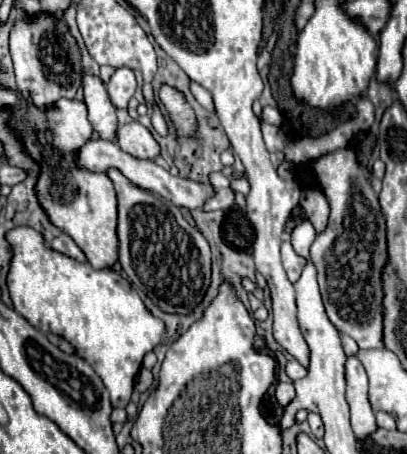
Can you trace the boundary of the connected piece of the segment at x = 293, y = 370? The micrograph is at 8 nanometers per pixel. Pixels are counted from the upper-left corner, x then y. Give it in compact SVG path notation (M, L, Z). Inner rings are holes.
M291 359L291 361L287 363L287 367L285 367L285 373L287 373L287 377L289 377L291 381L297 381L297 379L303 379L303 377L307 375L307 369L301 367L295 359Z

